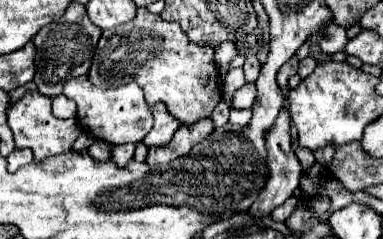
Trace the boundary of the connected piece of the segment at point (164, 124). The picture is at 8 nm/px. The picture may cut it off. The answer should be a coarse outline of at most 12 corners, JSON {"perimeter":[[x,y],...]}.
{"perimeter":[[163,104],[151,106],[155,118],[143,138],[147,148],[169,144],[179,120]]}

